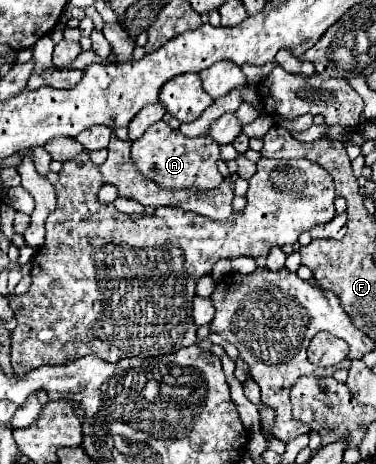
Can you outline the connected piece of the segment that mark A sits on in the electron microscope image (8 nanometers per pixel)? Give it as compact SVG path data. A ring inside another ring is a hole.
M154 123L138 141L132 143L132 161L136 169L158 187L164 189L194 189L196 193L204 193L216 189L224 177L220 175L216 163L220 159L220 145L208 141L206 137L184 137L180 131L170 129L166 123Z

